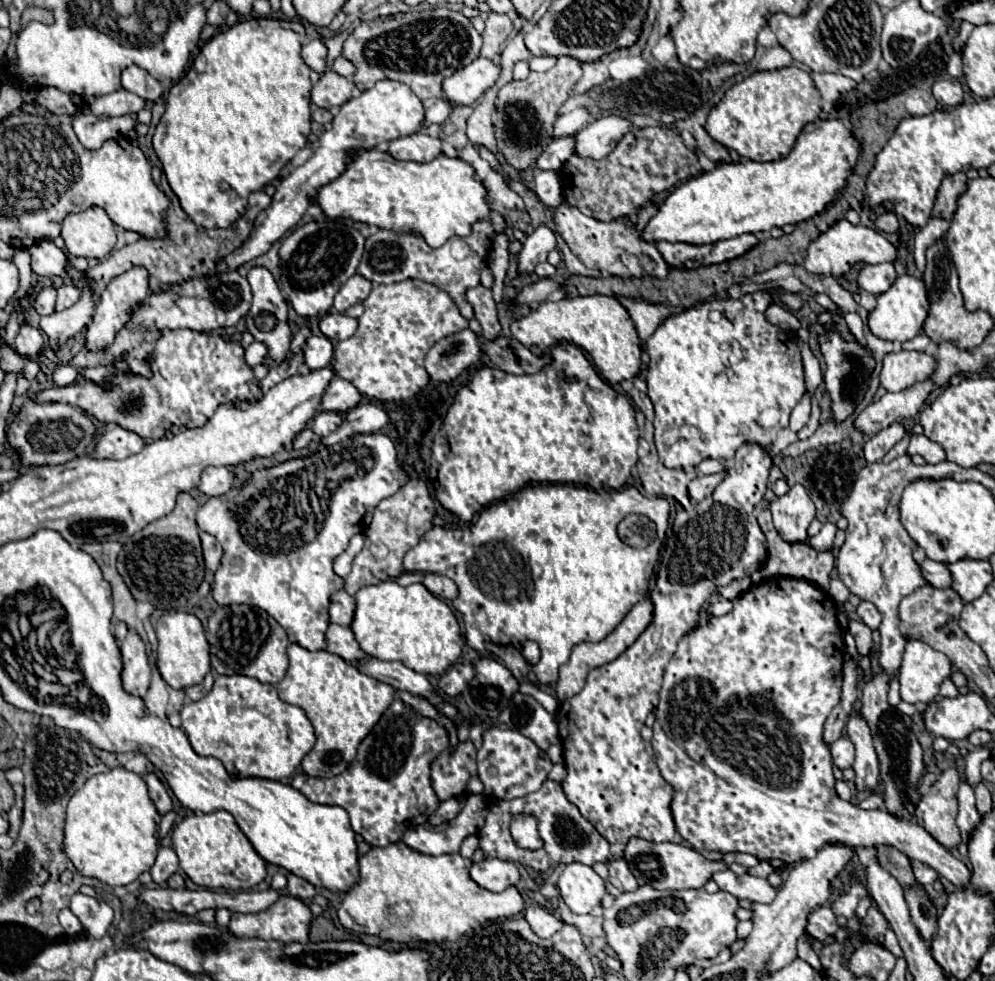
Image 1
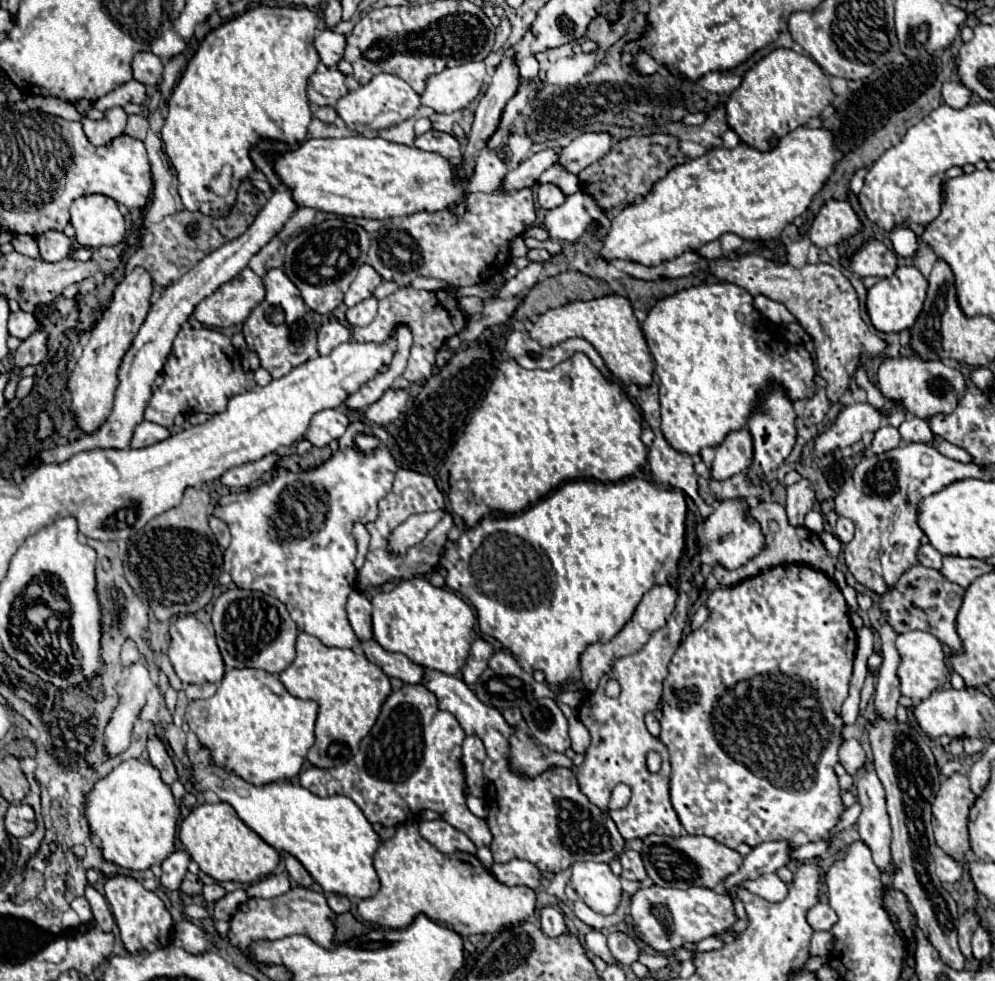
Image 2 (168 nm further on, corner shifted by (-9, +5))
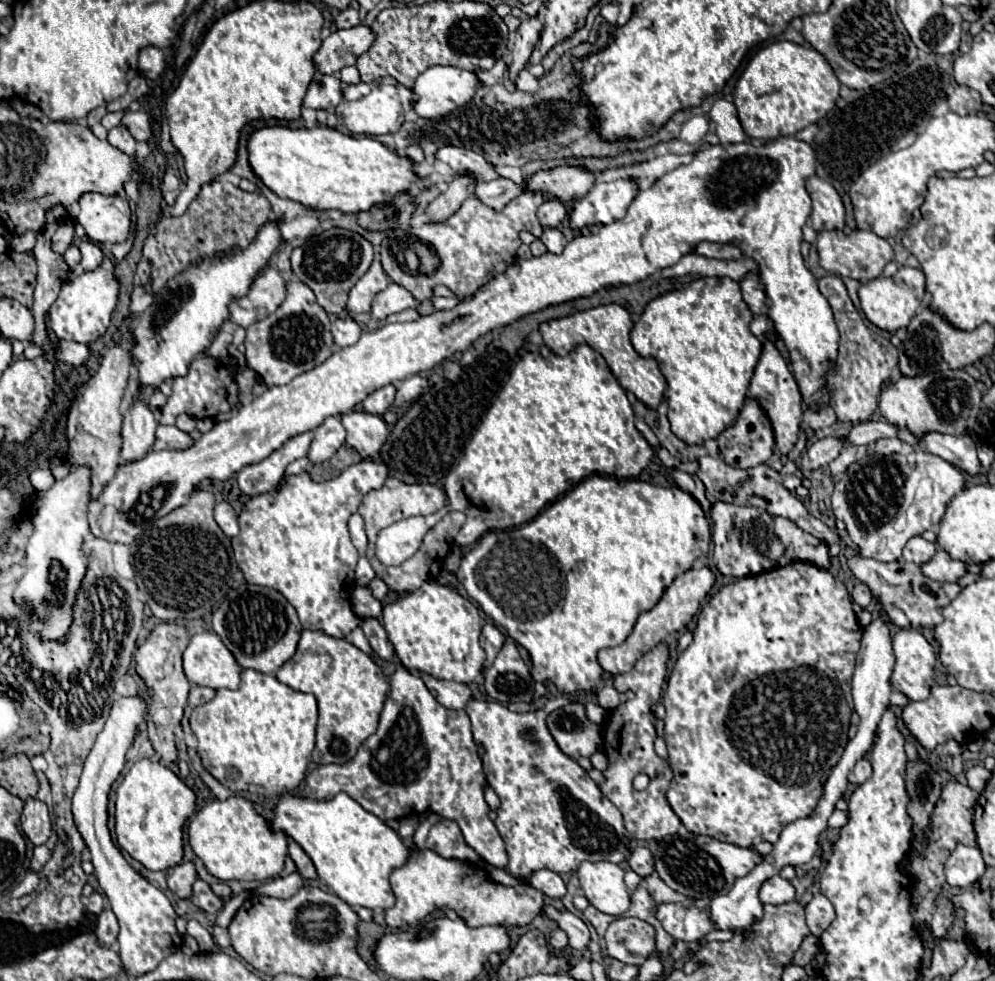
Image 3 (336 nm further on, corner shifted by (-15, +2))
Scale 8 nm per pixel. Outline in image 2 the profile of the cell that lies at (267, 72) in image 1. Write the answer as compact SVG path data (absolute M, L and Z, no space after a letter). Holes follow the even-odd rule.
M257 6L225 22L201 42L171 94L171 108L161 128L163 150L177 170L177 190L187 210L201 210L207 216L223 218L229 214L237 198L241 180L247 180L255 170L249 152L261 138L289 146L305 140L307 126L313 118L307 98L307 80L319 66L319 54L313 48L313 38L319 31L318 24L317 14L309 8ZM223 166L231 166L231 170L235 170L235 186L231 186L225 198L219 198L209 186L221 174Z

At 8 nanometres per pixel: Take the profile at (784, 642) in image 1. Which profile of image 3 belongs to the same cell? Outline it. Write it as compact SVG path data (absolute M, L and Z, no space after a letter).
M793 561L785 567L775 567L771 571L741 577L735 583L729 583L721 587L701 609L697 627L693 631L691 645L677 657L667 689L663 693L663 705L667 709L665 715L665 743L669 751L669 765L673 771L671 785L667 789L667 803L675 811L675 815L681 819L681 823L697 835L711 835L719 841L727 841L739 847L753 847L761 841L775 843L779 839L779 833L785 825L789 825L795 819L809 817L817 805L817 799L821 795L823 781L827 781L829 771L835 767L839 757L843 755L843 749L847 745L847 731L849 731L849 719L851 719L851 707L853 700L850 693L851 677L855 671L855 657L859 651L859 641L863 635L863 627L859 625L853 607L851 597L841 581L837 581L827 569L819 569L811 563Z

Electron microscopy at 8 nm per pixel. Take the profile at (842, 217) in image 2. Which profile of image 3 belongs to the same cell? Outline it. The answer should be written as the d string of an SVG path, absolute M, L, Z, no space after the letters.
M811 175L805 181L805 189L813 201L813 211L811 211L813 229L815 231L843 229L845 227L845 207L835 187L827 179Z

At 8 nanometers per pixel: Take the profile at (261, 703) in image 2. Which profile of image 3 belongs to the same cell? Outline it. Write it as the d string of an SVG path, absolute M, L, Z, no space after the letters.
M243 669L241 687L237 691L219 689L217 695L193 709L191 731L197 737L197 753L207 773L235 793L257 793L261 797L281 797L293 791L307 773L311 751L315 747L317 701L311 693L299 693L277 681L275 675L265 675L255 669Z

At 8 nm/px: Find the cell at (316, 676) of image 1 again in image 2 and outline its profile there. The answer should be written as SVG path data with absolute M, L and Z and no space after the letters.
M305 632L297 636L297 658L285 672L281 672L279 680L295 698L319 704L315 744L307 756L317 768L333 768L349 762L357 754L359 742L373 728L385 698L391 694L389 676L377 664L369 662L365 654L357 654L349 648L323 646L317 638Z

